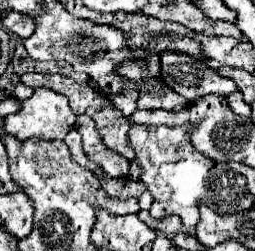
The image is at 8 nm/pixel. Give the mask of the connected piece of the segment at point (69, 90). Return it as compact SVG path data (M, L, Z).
M25 73L25 75L21 75L21 81L23 81L27 87L33 87L33 89L37 89L37 87L49 87L49 89L53 89L53 91L57 91L57 93L63 93L63 95L69 99L71 109L73 109L77 115L87 113L87 115L97 123L97 131L99 131L99 135L101 135L101 139L103 139L103 143L105 143L107 149L111 149L111 151L127 157L129 161L133 161L133 149L131 149L129 143L127 143L129 119L127 119L127 117L121 113L121 109L117 109L107 97L101 97L101 95L97 95L89 85L85 85L85 83L79 85L79 83L75 83L71 77L65 77L65 75L59 75L59 73L55 73L55 75L49 75L49 73Z

